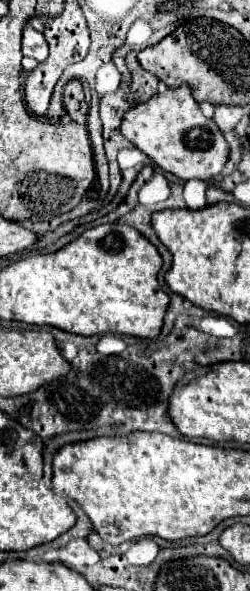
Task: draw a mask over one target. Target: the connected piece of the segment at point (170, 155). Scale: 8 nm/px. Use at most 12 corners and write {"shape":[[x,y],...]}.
{"shape":[[191,88],[129,110],[123,136],[159,168],[211,180],[229,144]]}

